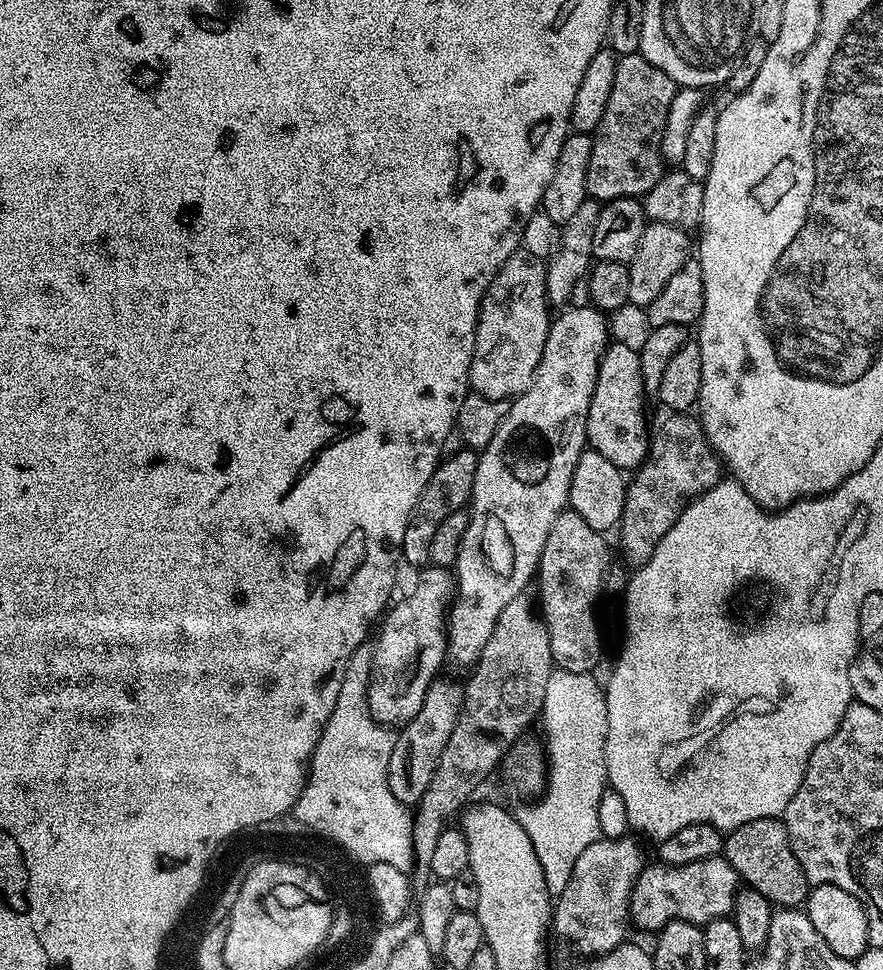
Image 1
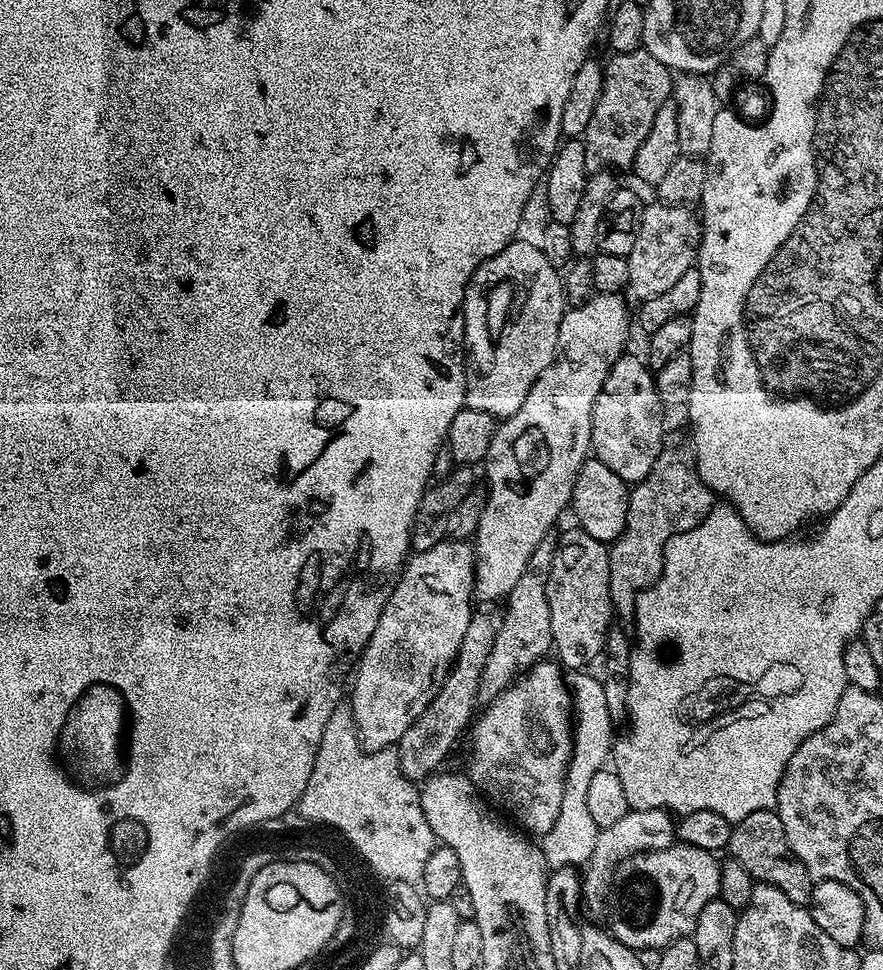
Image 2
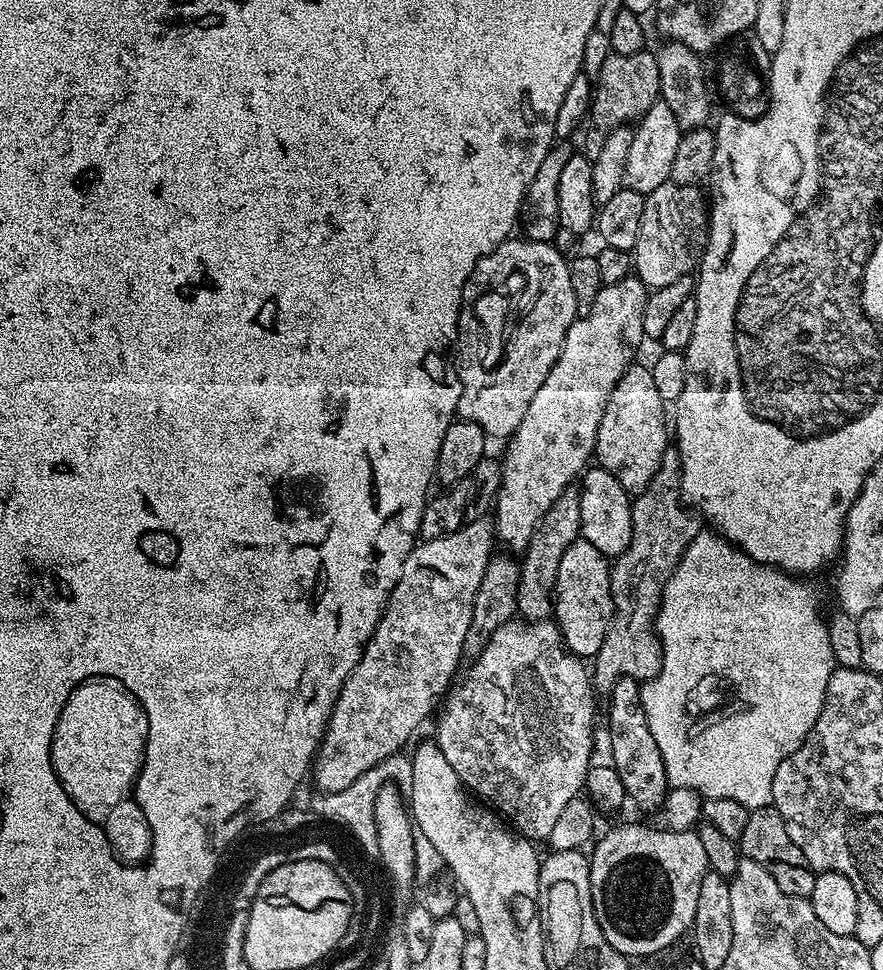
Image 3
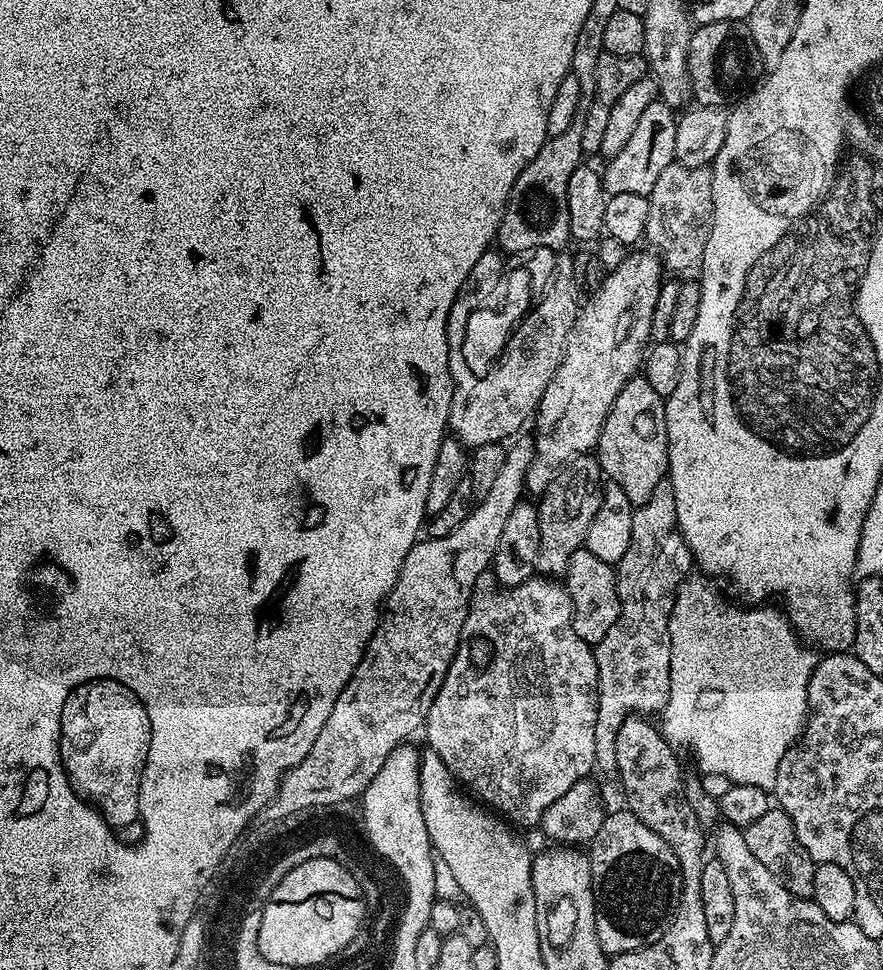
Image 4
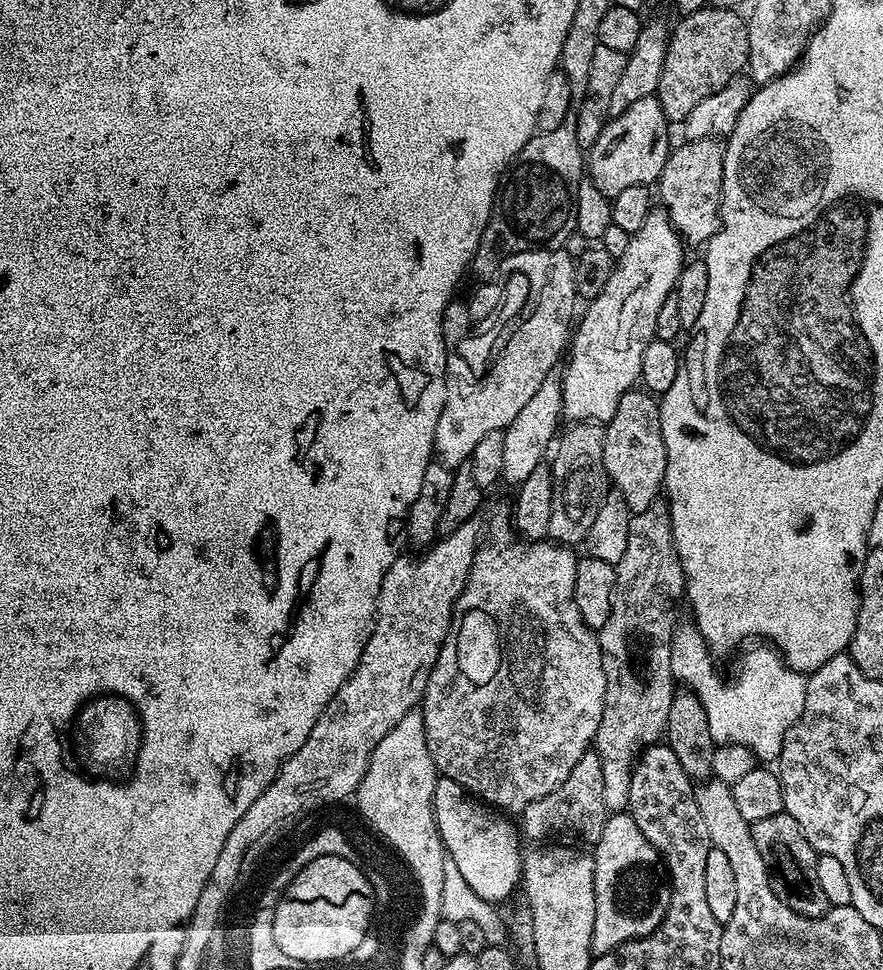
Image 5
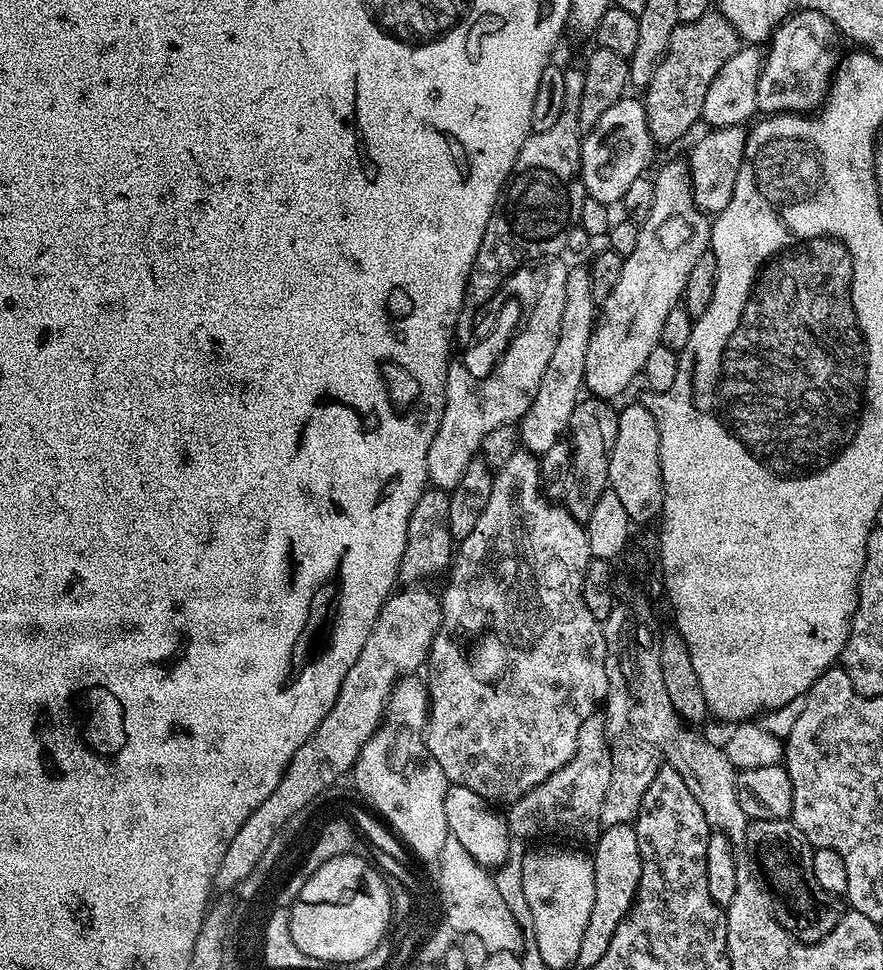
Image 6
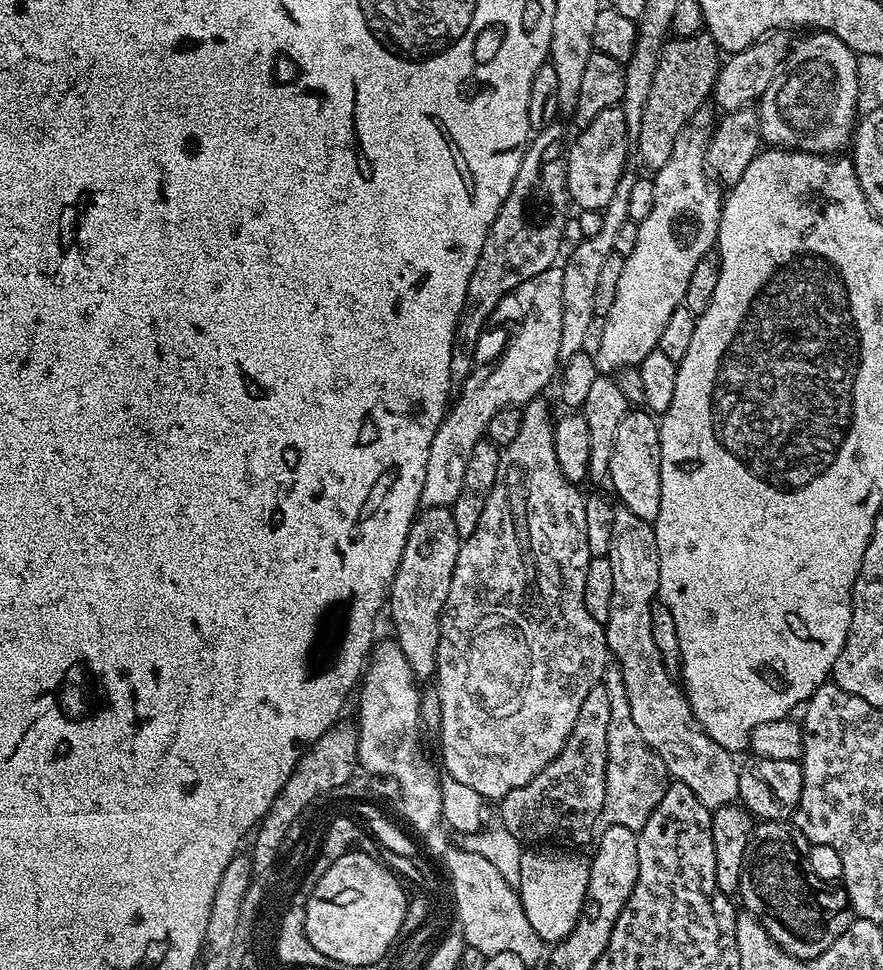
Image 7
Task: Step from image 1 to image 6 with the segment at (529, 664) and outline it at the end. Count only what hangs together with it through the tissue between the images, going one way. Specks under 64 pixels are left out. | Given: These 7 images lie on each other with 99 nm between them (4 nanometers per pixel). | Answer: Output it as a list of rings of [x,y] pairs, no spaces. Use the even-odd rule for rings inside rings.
[[[589,395],[576,401],[574,414],[570,414],[567,435],[572,445],[572,481],[563,493],[562,504],[575,520],[586,522],[602,494],[609,491],[610,454],[614,438],[618,438],[619,411],[611,408],[607,399]]]

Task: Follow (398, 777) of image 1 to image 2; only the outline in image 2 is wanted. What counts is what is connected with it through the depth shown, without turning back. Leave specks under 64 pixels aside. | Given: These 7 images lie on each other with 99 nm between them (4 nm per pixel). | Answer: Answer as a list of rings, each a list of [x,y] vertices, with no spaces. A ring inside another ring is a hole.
[[[480,607],[472,613],[470,626],[466,626],[466,634],[462,638],[462,646],[458,646],[456,660],[448,669],[448,677],[441,682],[438,694],[434,694],[430,706],[426,706],[426,710],[418,714],[414,726],[410,726],[410,730],[406,730],[406,734],[402,734],[400,739],[398,751],[402,774],[406,774],[406,778],[413,782],[427,780],[443,765],[440,763],[451,754],[456,739],[463,732],[465,735],[473,721],[472,707],[478,704],[482,670],[486,670],[486,658],[490,658],[490,650],[494,650],[494,638],[498,638],[498,630],[502,630],[504,617],[499,607]]]

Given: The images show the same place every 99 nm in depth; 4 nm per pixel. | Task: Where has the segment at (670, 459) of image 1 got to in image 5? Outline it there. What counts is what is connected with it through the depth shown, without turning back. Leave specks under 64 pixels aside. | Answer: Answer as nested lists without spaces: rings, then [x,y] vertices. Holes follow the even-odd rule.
[[[663,499],[655,500],[650,506],[646,506],[646,510],[633,512],[630,518],[630,538],[626,538],[622,562],[616,564],[616,585],[610,618],[606,618],[606,626],[598,629],[602,670],[606,670],[606,702],[602,710],[602,722],[598,722],[594,750],[602,762],[602,802],[606,802],[609,813],[627,809],[630,802],[631,774],[637,757],[645,748],[655,745],[665,735],[670,702],[674,695],[670,650],[672,629],[678,623],[676,599],[679,596],[681,599],[684,595],[684,571],[674,546],[670,510]],[[632,632],[645,636],[644,669],[641,670],[640,676],[632,665]]]

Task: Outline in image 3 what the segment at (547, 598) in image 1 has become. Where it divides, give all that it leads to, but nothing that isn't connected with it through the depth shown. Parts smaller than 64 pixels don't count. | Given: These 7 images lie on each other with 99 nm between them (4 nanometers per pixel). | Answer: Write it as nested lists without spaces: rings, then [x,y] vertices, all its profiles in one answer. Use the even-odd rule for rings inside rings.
[[[583,538],[576,540],[562,554],[554,593],[554,622],[559,625],[566,645],[574,655],[594,658],[606,642],[614,614],[612,601],[612,564],[602,550],[590,546]]]

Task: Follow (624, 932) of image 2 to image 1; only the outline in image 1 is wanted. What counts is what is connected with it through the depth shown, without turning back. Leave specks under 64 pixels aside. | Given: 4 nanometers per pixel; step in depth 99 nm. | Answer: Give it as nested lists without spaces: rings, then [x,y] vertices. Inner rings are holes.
[[[723,855],[706,858],[702,862],[690,862],[686,866],[649,863],[634,882],[628,915],[635,927],[637,924],[651,934],[659,933],[671,920],[685,920],[703,926],[733,911],[741,884],[740,877]]]

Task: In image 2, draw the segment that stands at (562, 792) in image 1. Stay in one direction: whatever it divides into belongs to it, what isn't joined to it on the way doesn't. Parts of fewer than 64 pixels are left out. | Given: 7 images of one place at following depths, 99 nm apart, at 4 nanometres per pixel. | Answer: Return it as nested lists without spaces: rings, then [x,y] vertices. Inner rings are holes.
[[[576,670],[567,677],[572,694],[574,713],[574,731],[572,734],[572,757],[568,763],[568,773],[562,794],[562,810],[558,810],[558,822],[542,838],[544,861],[549,869],[576,868],[587,865],[590,854],[594,854],[594,842],[600,829],[596,827],[590,815],[590,806],[586,806],[586,794],[590,790],[590,781],[600,768],[609,763],[612,754],[614,735],[612,720],[606,706],[603,682],[599,675],[591,676],[591,671]]]

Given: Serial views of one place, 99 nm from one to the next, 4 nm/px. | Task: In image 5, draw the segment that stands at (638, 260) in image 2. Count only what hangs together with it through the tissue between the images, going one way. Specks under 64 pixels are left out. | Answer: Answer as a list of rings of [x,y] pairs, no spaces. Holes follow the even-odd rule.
[[[688,140],[671,149],[668,154],[668,161],[662,170],[660,179],[658,181],[658,189],[660,188],[660,196],[658,192],[658,200],[662,203],[663,211],[667,212],[670,222],[676,228],[676,232],[680,235],[680,239],[684,241],[685,245],[692,246],[692,244],[700,244],[700,246],[707,245],[708,241],[712,239],[712,235],[720,230],[720,195],[722,194],[722,178],[724,177],[724,144],[720,140]]]

